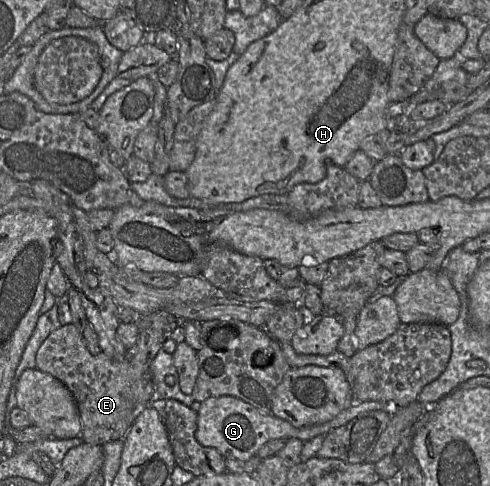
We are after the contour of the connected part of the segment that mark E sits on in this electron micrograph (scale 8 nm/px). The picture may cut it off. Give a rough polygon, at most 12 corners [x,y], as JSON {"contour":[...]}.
{"contour":[[60,326],[36,368],[74,396],[81,438],[123,440],[156,397],[129,361],[92,355],[79,328]]}

